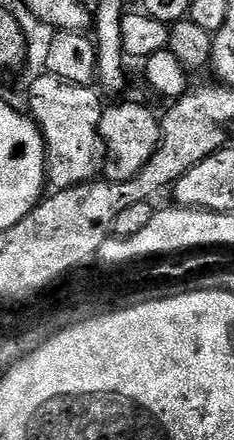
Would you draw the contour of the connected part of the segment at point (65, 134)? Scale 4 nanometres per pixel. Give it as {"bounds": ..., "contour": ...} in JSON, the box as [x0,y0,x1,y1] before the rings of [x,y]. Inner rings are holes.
{"bounds":[27,73,103,191],"contour":[[[41,73],[41,76],[29,87],[27,111],[33,122],[37,124],[41,135],[45,138],[45,171],[50,188],[66,191],[80,183],[96,180],[102,170],[103,148],[99,125],[103,102],[101,103],[100,97],[93,90],[92,86],[84,87],[83,85],[68,83],[48,73]]]}

